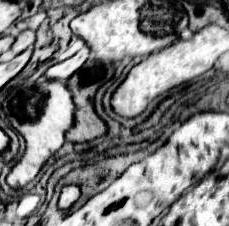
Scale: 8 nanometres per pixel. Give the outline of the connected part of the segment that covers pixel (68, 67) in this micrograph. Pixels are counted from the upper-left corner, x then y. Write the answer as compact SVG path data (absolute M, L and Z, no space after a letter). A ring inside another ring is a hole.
M82 48L82 50L76 52L72 58L68 58L68 60L64 60L64 62L58 62L58 64L50 66L50 68L46 70L44 76L46 76L48 80L66 82L86 60L88 60L88 48Z

